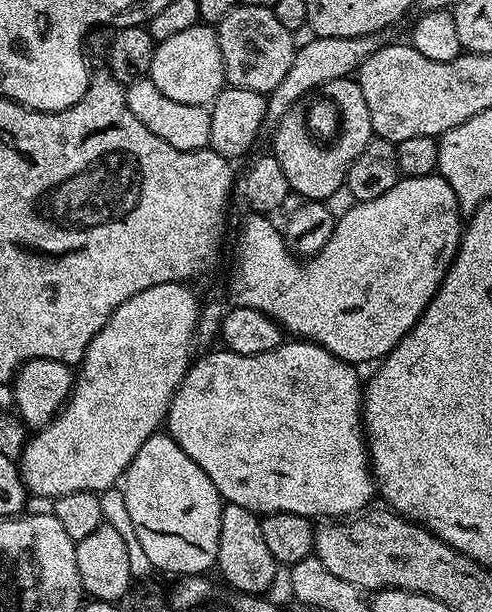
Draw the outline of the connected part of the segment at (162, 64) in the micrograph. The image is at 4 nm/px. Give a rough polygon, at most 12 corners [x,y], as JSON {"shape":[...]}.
{"shape":[[200,23],[158,42],[149,76],[177,103],[225,88],[218,32]]}

